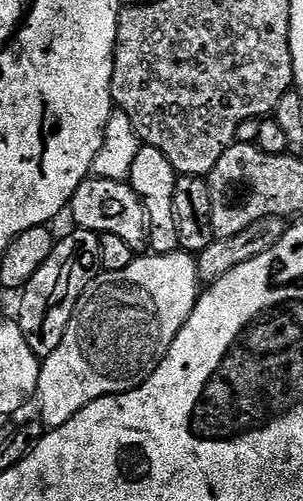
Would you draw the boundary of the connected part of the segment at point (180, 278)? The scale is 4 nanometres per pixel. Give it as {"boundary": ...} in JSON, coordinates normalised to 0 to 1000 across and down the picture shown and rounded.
{"boundary":[[[624,503],[498,505],[492,513],[446,513],[409,543],[327,553],[264,591],[238,639],[211,663],[211,679],[198,679],[198,695],[185,695],[185,703],[135,725],[119,802],[139,808],[132,834],[155,852],[211,848],[238,838],[238,830],[251,830],[251,822],[317,798],[373,786],[416,786],[446,770],[475,768],[541,719],[554,695],[568,695],[568,679],[581,679],[594,655],[607,655],[653,603],[653,527],[644,509]]]}

